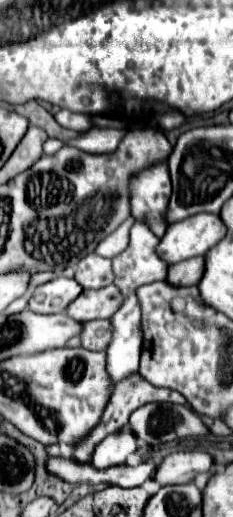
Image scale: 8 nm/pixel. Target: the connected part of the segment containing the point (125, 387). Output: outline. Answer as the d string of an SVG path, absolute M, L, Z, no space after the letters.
M132 373L132 375L128 375L128 377L124 377L122 381L116 383L116 389L112 391L110 403L108 403L108 407L106 407L106 411L104 411L104 417L102 417L100 425L76 447L76 451L74 451L72 457L74 457L74 459L80 459L80 461L88 461L88 453L96 447L96 443L100 443L106 435L116 433L116 431L120 431L122 427L126 427L126 425L128 425L128 417L130 417L138 407L142 407L142 405L146 405L146 403L152 403L152 401L170 401L170 403L188 405L188 403L184 401L184 397L180 397L180 393L176 393L176 391L172 391L172 389L154 387L154 385L150 385L146 379L142 379L140 373Z

